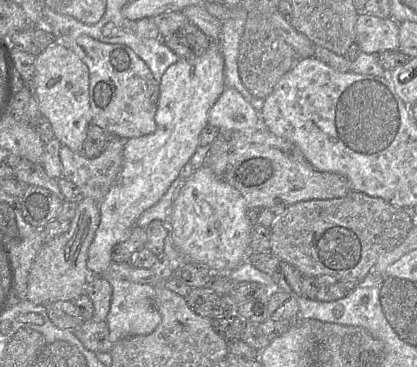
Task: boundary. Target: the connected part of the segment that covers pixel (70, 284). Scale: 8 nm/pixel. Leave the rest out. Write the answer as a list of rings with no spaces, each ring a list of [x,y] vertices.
[[[85,197],[78,203],[77,211],[67,232],[47,238],[35,257],[28,277],[26,299],[35,305],[47,305],[55,301],[73,301],[85,293],[91,277],[87,268],[88,249],[100,223],[99,203]]]

